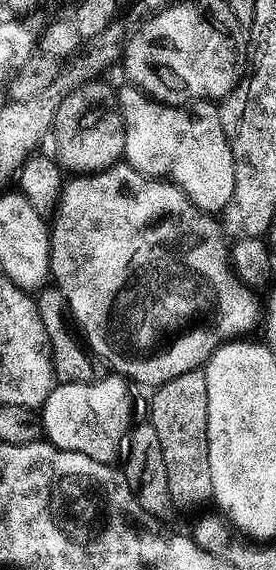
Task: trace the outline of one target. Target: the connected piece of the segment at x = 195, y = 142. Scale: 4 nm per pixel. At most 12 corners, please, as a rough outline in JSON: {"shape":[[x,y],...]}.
{"shape":[[118,87],[124,159],[207,213],[234,188],[213,102]]}

